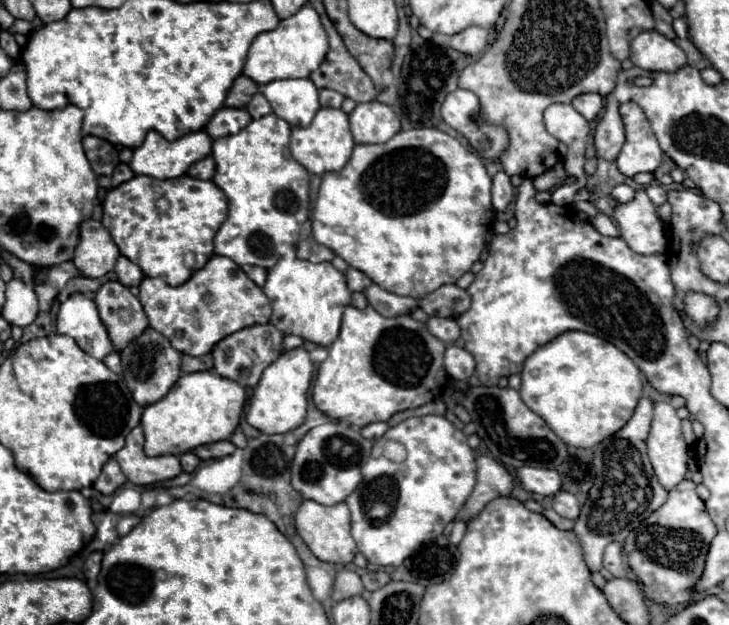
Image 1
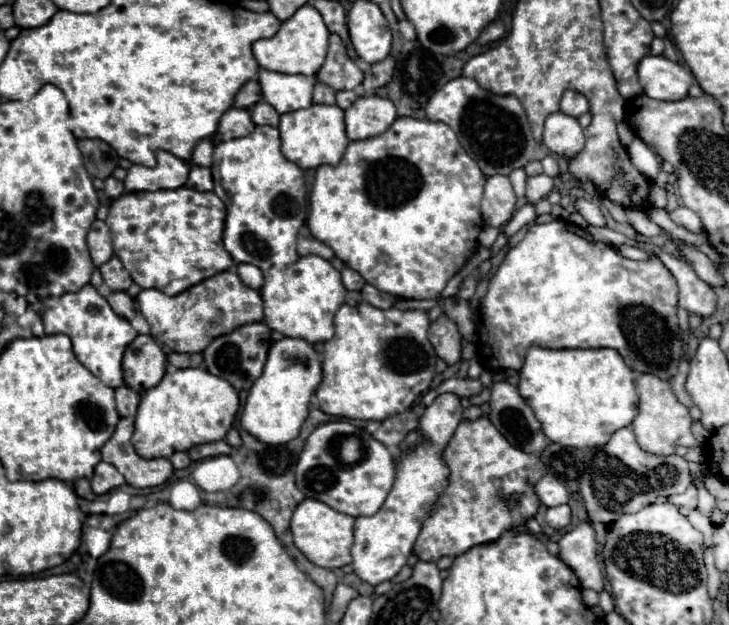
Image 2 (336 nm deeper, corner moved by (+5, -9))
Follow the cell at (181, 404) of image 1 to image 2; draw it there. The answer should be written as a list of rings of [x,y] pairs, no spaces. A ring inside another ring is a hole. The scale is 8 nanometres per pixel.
[[[186,368],[168,372],[164,380],[142,394],[132,446],[142,458],[170,458],[174,452],[186,452],[192,446],[224,440],[238,412],[238,392],[204,368]]]

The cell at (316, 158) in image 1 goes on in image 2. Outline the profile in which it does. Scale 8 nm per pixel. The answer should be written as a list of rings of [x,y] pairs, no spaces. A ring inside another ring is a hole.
[[[312,104],[310,108],[282,114],[278,130],[282,138],[282,154],[290,162],[298,164],[302,170],[318,168],[322,164],[330,164],[330,166],[338,164],[350,142],[346,138],[344,110],[338,106]]]

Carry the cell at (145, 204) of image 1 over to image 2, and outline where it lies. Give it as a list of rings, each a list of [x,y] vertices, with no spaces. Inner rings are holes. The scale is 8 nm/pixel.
[[[182,186],[176,190],[122,194],[110,204],[106,224],[110,226],[112,232],[114,254],[122,260],[132,280],[140,288],[156,288],[166,296],[176,296],[188,290],[190,286],[198,284],[200,280],[224,272],[234,264],[222,244],[224,218],[226,218],[226,206],[214,192],[198,192]]]

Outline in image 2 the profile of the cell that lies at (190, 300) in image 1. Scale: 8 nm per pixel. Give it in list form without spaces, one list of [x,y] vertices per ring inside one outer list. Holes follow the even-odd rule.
[[[232,270],[218,272],[176,296],[166,296],[154,288],[142,290],[136,302],[150,324],[150,336],[174,352],[202,352],[216,336],[224,336],[244,324],[262,320],[260,292],[248,288]]]

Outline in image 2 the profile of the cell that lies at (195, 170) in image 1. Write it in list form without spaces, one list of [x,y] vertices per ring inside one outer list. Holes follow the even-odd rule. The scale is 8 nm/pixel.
[[[202,166],[192,168],[186,186],[194,188],[194,190],[212,190],[212,172],[210,172],[210,168],[202,168]]]

